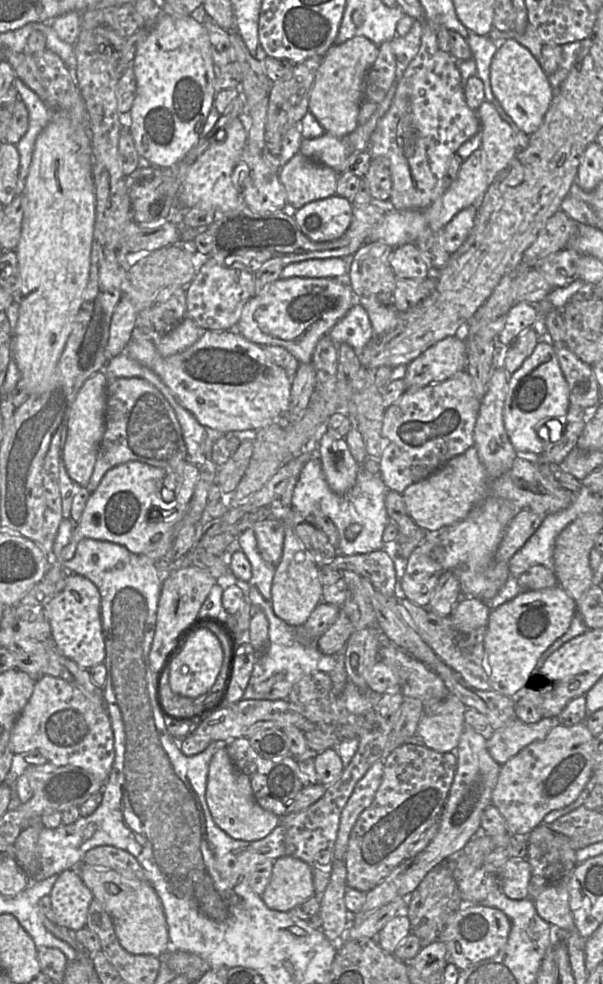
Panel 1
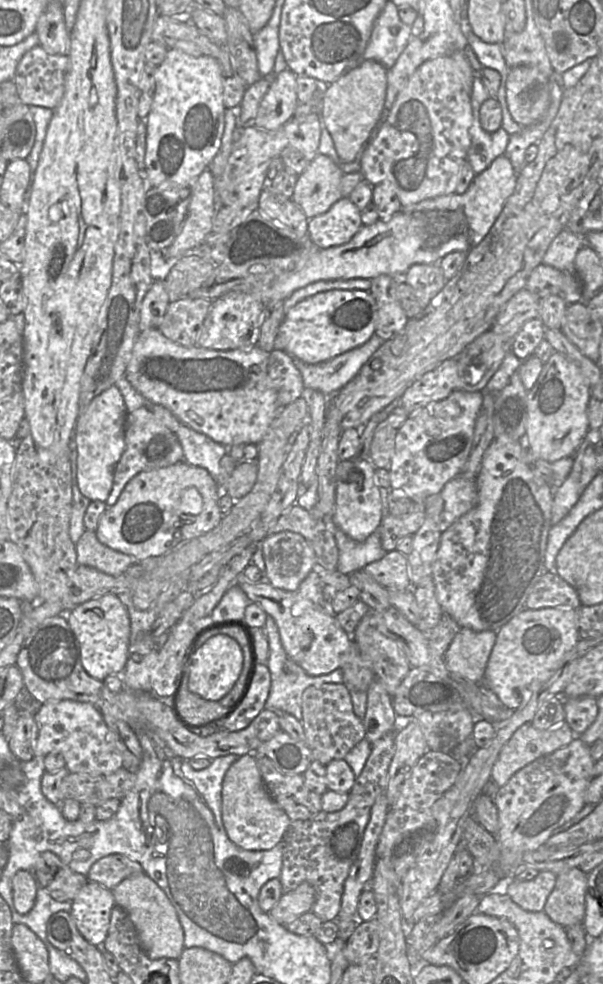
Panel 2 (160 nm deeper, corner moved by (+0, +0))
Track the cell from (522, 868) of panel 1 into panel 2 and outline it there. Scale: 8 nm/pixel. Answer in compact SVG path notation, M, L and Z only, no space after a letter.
M539 871L530 881L509 879L506 891L522 909L531 912L544 911L546 901L556 884L557 875L551 871Z

